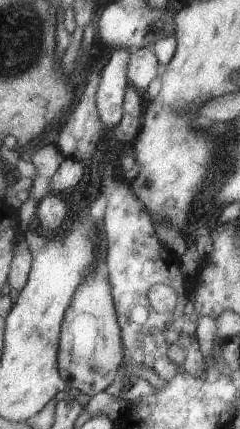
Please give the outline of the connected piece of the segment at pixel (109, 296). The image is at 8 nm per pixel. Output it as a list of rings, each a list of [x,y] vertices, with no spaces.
[[[100,247],[100,252],[102,261],[88,281],[80,287],[66,315],[60,353],[60,370],[69,385],[91,397],[107,391],[115,381],[119,381],[126,363],[124,331],[106,269],[106,250]]]

